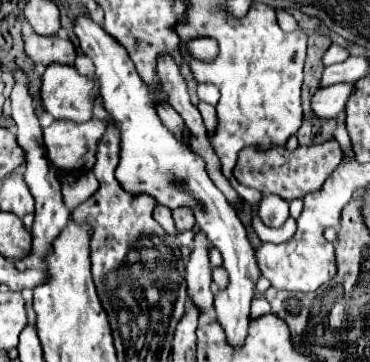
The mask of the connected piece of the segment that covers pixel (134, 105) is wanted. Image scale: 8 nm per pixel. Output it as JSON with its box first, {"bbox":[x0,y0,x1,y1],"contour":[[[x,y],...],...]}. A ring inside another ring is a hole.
{"bbox":[74,16,260,346],"contour":[[[78,16],[74,22],[74,34],[80,40],[80,48],[86,56],[92,58],[94,66],[96,66],[96,74],[98,74],[98,82],[100,82],[100,96],[104,100],[104,108],[110,112],[110,116],[118,122],[120,126],[120,164],[116,168],[116,178],[118,182],[132,194],[150,194],[158,200],[158,204],[164,204],[168,208],[178,208],[178,206],[192,206],[196,222],[200,226],[200,230],[210,238],[210,242],[220,250],[222,258],[224,258],[224,268],[230,276],[230,282],[226,286],[226,290],[220,290],[214,296],[214,308],[218,314],[218,322],[222,324],[222,328],[226,330],[228,342],[232,346],[242,346],[244,338],[246,338],[246,326],[250,322],[250,302],[256,294],[256,282],[260,278],[260,268],[256,262],[256,252],[248,240],[246,228],[242,224],[242,220],[236,216],[236,210],[226,202],[224,194],[212,184],[212,180],[208,178],[206,170],[204,170],[204,162],[202,158],[194,156],[190,146],[180,144],[160,122],[156,108],[152,104],[152,94],[146,88],[146,84],[140,80],[134,62],[130,60],[126,48],[122,44],[118,44],[114,38],[110,38],[110,34],[106,34],[102,30],[102,26],[98,26],[92,18],[88,16]]]}

